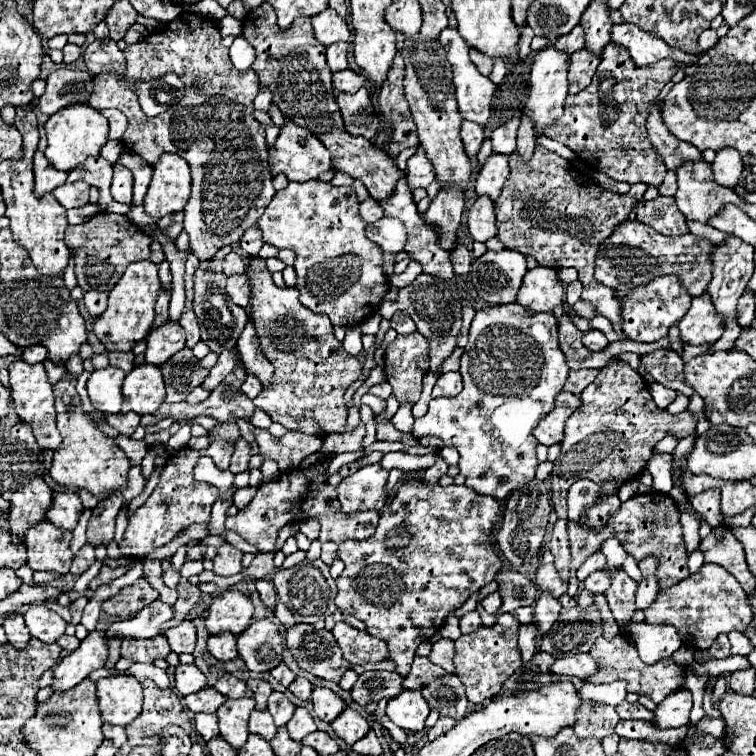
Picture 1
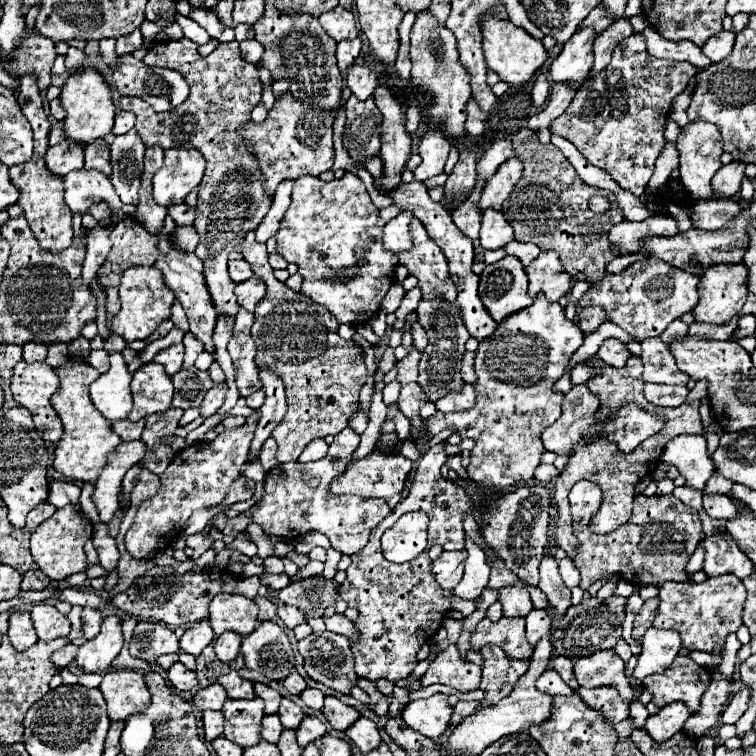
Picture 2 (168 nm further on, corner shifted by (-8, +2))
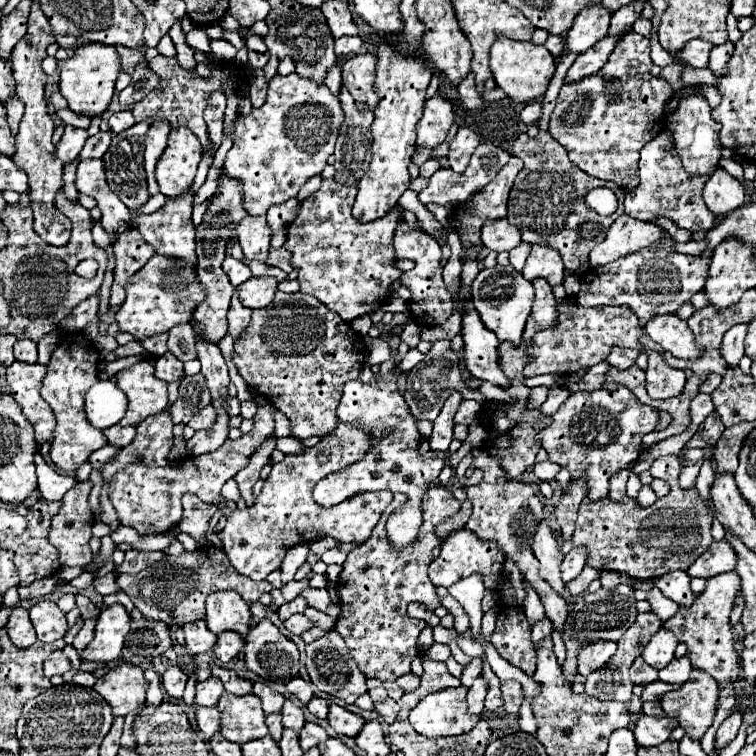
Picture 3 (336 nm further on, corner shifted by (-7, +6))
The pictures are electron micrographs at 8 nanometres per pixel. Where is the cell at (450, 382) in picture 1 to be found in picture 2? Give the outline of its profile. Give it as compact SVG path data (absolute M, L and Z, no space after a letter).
M465 383L459 393L447 393L443 399L437 401L437 409L443 413L465 411L471 409L471 405L475 405L475 387L469 383Z

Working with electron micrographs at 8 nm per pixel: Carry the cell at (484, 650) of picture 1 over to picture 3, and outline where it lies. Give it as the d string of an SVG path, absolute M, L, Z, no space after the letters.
M502 681L500 689L502 689L502 701L504 701L502 707L504 707L504 711L516 715L518 707L522 703L522 697L524 697L522 685L518 681Z

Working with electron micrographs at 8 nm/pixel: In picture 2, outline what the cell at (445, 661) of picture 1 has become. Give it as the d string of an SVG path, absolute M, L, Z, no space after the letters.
M449 645L449 649L441 651L437 659L429 665L427 673L421 677L423 687L441 683L461 693L479 689L479 681L481 681L481 669L475 663L461 661L455 645Z

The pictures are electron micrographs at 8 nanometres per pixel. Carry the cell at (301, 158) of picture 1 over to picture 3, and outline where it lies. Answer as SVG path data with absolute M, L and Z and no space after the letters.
M296 73L286 77L276 75L268 83L266 103L260 109L254 109L250 115L240 115L236 119L234 145L224 161L226 173L234 179L240 179L244 185L244 205L250 215L266 215L270 205L284 203L296 197L298 189L306 183L306 179L322 173L328 157L334 153L334 143L338 137L342 117L344 111L340 109L340 101L328 91L326 85L314 85L314 81L306 81Z

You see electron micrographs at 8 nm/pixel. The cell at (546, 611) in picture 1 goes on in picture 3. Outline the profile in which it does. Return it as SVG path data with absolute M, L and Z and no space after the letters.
M540 523L536 535L534 535L534 543L532 543L534 555L540 561L540 577L550 583L550 587L560 593L566 595L566 585L560 579L560 563L564 559L560 545L556 543L556 539L552 537L552 531L546 523Z

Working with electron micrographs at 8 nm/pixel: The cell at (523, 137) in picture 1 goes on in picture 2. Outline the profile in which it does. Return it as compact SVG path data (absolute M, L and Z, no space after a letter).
M581 83L571 89L571 85L553 85L549 101L543 105L543 109L529 119L529 129L537 131L539 127L549 127L553 119L557 119L573 101L575 93L581 89Z

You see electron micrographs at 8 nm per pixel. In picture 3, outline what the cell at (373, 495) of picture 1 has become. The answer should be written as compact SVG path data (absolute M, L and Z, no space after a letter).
M386 375L382 381L376 377L370 383L362 381L348 381L344 385L344 393L338 405L338 419L346 423L360 423L368 435L372 437L370 451L356 463L348 465L346 469L338 473L330 473L318 485L314 487L314 499L322 507L338 505L340 501L364 493L364 491L392 491L392 493L404 493L410 497L412 503L420 503L422 493L426 493L428 485L434 483L446 465L444 453L418 453L420 445L420 433L416 429L416 421L404 401L404 397L398 393L398 387L394 385L396 375Z

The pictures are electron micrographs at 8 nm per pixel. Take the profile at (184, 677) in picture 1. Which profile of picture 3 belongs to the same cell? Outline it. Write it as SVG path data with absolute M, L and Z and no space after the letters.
M174 665L174 667L170 667L164 675L162 675L162 685L164 685L164 689L168 691L168 695L172 697L172 699L180 699L182 695L184 695L184 687L186 687L186 673L178 667L178 665Z

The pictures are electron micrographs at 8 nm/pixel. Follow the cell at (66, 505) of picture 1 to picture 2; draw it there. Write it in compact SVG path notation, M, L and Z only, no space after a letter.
M51 479L49 481L47 503L51 503L51 505L55 505L55 507L61 509L65 505L77 503L79 501L79 493L81 493L79 485L69 483L69 481L55 481L55 479Z

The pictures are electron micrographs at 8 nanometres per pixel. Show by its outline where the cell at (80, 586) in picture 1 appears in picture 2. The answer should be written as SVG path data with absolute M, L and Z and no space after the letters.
M97 523L95 525L95 533L93 533L93 545L97 549L99 555L99 563L105 569L113 569L119 563L119 551L115 547L115 539L109 535L109 529L105 523Z

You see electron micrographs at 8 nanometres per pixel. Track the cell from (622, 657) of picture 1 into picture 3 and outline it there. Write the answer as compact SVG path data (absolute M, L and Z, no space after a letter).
M692 669L690 679L662 697L662 709L666 715L676 715L680 727L692 739L700 739L712 725L716 703L718 703L718 683L702 669Z

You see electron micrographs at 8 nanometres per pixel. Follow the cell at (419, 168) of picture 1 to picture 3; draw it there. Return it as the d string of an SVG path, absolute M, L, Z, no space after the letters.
M434 95L424 105L424 115L416 129L418 133L416 145L426 149L436 149L446 139L452 123L454 123L452 103L442 95Z

